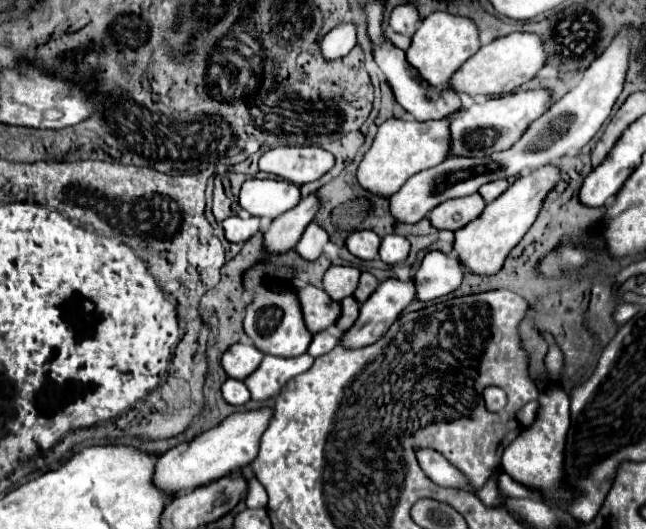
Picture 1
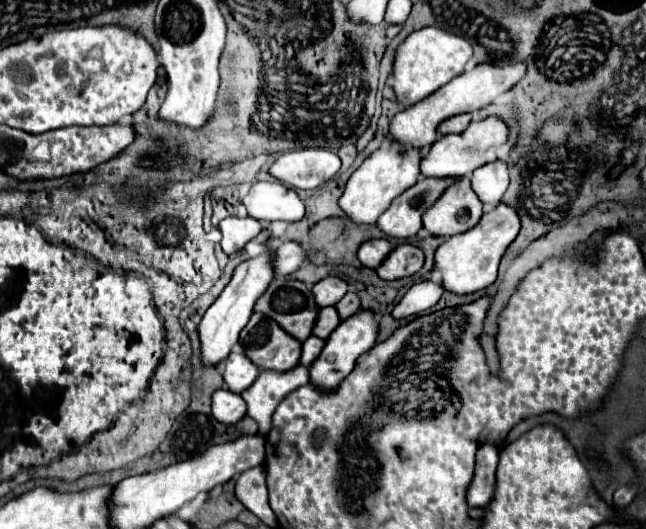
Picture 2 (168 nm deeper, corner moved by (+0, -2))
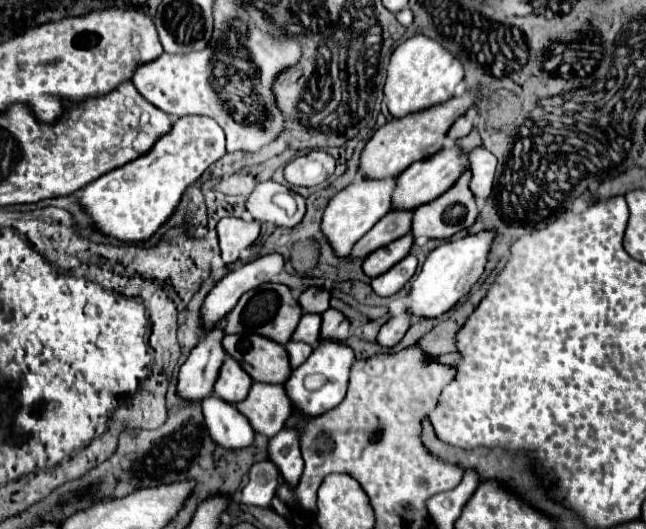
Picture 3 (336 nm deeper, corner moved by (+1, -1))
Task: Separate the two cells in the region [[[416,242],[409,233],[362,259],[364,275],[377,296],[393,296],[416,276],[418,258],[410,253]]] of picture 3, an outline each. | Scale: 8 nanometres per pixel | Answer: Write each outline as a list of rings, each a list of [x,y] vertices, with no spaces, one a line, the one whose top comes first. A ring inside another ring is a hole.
[[[409,233],[403,238],[398,238],[395,242],[390,242],[387,246],[382,246],[379,250],[368,254],[367,258],[363,258],[361,261],[366,279],[371,280],[371,278],[376,278],[376,276],[390,270],[392,266],[398,264],[411,252],[410,249],[416,242],[416,238]]]
[[[408,253],[403,260],[392,266],[390,270],[368,280],[373,292],[380,297],[393,296],[405,288],[417,274],[418,258],[415,254]]]

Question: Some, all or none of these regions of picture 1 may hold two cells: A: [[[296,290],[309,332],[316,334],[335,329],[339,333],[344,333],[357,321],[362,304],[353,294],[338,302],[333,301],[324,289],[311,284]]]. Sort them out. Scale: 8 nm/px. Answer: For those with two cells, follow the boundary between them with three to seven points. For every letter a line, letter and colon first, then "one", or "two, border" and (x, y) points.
A: two, border (340, 302), (340, 317), (336, 322), (335, 328)

